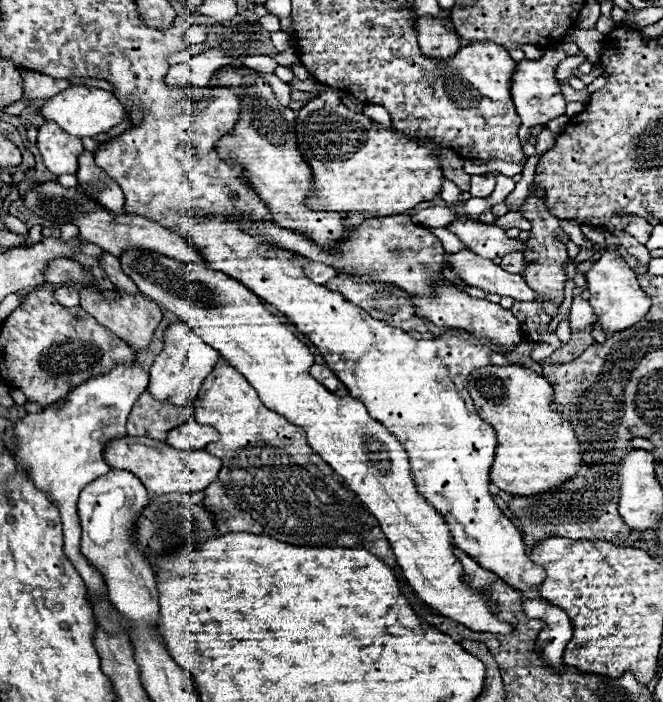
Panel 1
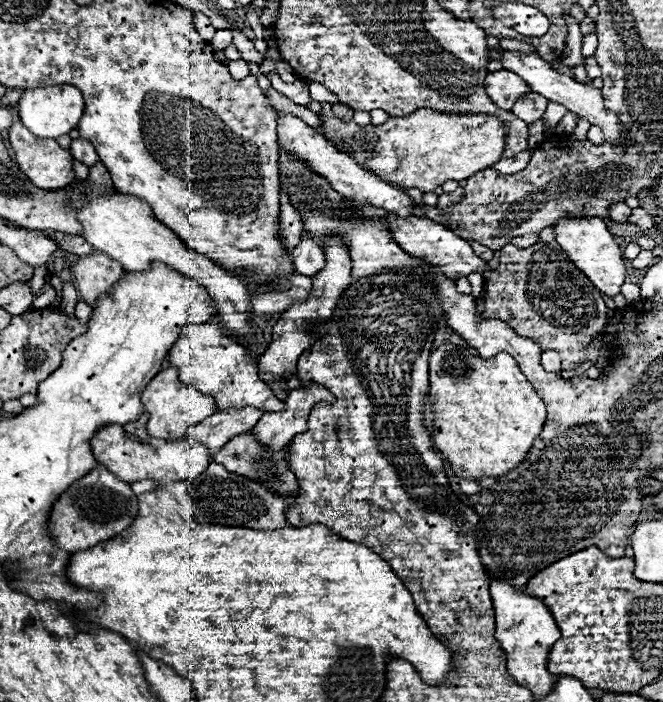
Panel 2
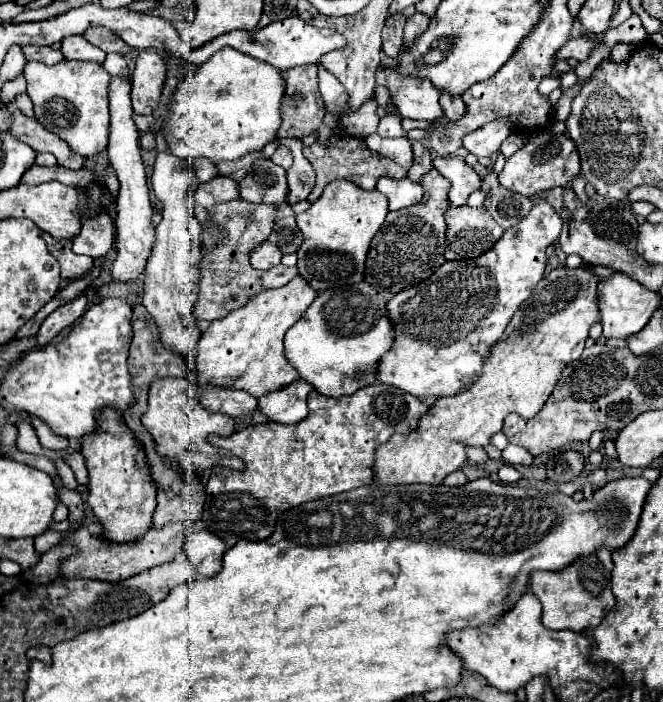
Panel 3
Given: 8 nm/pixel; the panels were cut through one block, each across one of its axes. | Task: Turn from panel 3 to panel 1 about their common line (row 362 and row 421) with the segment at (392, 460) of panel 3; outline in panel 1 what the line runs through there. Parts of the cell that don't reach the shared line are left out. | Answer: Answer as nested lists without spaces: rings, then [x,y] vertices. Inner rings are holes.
[[[492,364],[470,374],[466,390],[478,416],[496,430],[498,448],[490,468],[490,482],[500,490],[518,496],[542,494],[558,488],[578,472],[582,450],[576,442],[574,428],[550,408],[554,390],[540,374],[524,366]]]

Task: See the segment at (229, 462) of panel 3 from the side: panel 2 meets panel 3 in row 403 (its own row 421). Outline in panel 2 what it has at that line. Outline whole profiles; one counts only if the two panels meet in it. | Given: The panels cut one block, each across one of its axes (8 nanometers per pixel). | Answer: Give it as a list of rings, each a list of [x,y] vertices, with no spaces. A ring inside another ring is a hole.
[[[174,366],[158,372],[150,384],[144,390],[142,396],[146,412],[150,412],[148,420],[148,434],[154,438],[164,440],[180,440],[186,438],[186,428],[202,422],[204,418],[214,414],[214,400],[212,397],[204,396],[191,386],[186,386],[178,377],[178,371]]]

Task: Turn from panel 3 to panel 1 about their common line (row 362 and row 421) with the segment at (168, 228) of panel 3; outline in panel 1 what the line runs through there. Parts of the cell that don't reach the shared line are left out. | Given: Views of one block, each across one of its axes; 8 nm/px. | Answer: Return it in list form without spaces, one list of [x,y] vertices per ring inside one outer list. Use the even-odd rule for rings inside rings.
[[[190,420],[180,428],[170,430],[166,442],[178,450],[202,450],[206,444],[216,442],[218,438],[220,438],[218,430],[210,426],[200,426],[196,424],[196,420]]]

